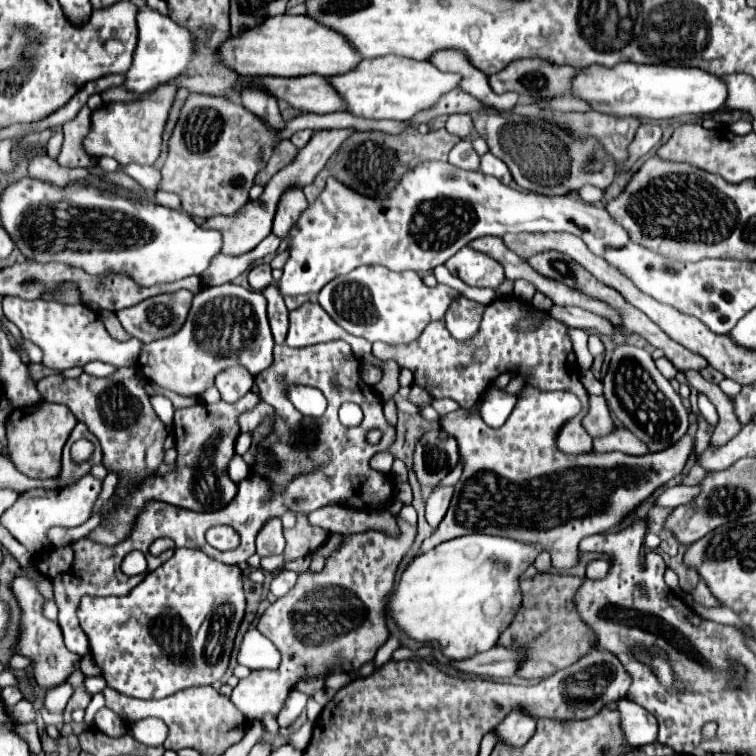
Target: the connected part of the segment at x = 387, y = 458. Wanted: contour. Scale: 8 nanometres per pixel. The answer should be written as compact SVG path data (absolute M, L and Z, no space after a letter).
M384 450L384 452L378 452L376 456L372 456L370 466L376 468L376 470L380 470L380 472L390 472L392 462L394 462L394 456L388 450Z

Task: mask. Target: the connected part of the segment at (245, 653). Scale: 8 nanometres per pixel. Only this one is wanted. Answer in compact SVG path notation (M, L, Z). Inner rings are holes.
M252 628L246 632L242 640L242 646L238 652L238 664L248 666L250 670L278 668L280 652L266 636L262 636L256 628Z

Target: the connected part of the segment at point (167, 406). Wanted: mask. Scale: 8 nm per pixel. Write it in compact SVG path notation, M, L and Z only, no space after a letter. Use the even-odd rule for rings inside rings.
M152 396L150 402L152 402L152 408L156 410L156 414L160 416L160 420L162 420L166 426L170 426L170 424L172 424L172 416L174 416L174 406L172 406L172 402L170 402L168 398L164 398L164 396Z

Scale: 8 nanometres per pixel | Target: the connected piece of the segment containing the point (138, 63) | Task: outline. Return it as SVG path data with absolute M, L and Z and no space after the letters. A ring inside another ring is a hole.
M140 8L138 14L138 46L134 52L134 62L130 70L126 72L124 86L132 92L144 94L148 90L154 90L156 86L174 80L182 76L190 64L190 60L196 54L196 36L186 30L184 26L178 26L170 18L158 14L152 8Z

